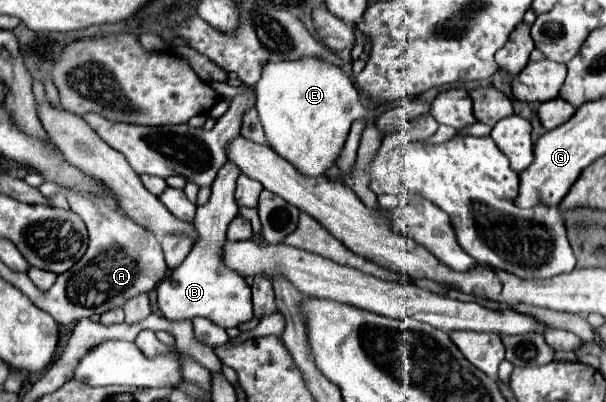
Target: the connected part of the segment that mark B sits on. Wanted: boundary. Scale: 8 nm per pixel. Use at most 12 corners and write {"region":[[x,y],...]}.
{"region":[[227,161],[199,205],[199,241],[157,287],[169,321],[227,329],[253,317],[251,287],[223,265],[241,171]]}

